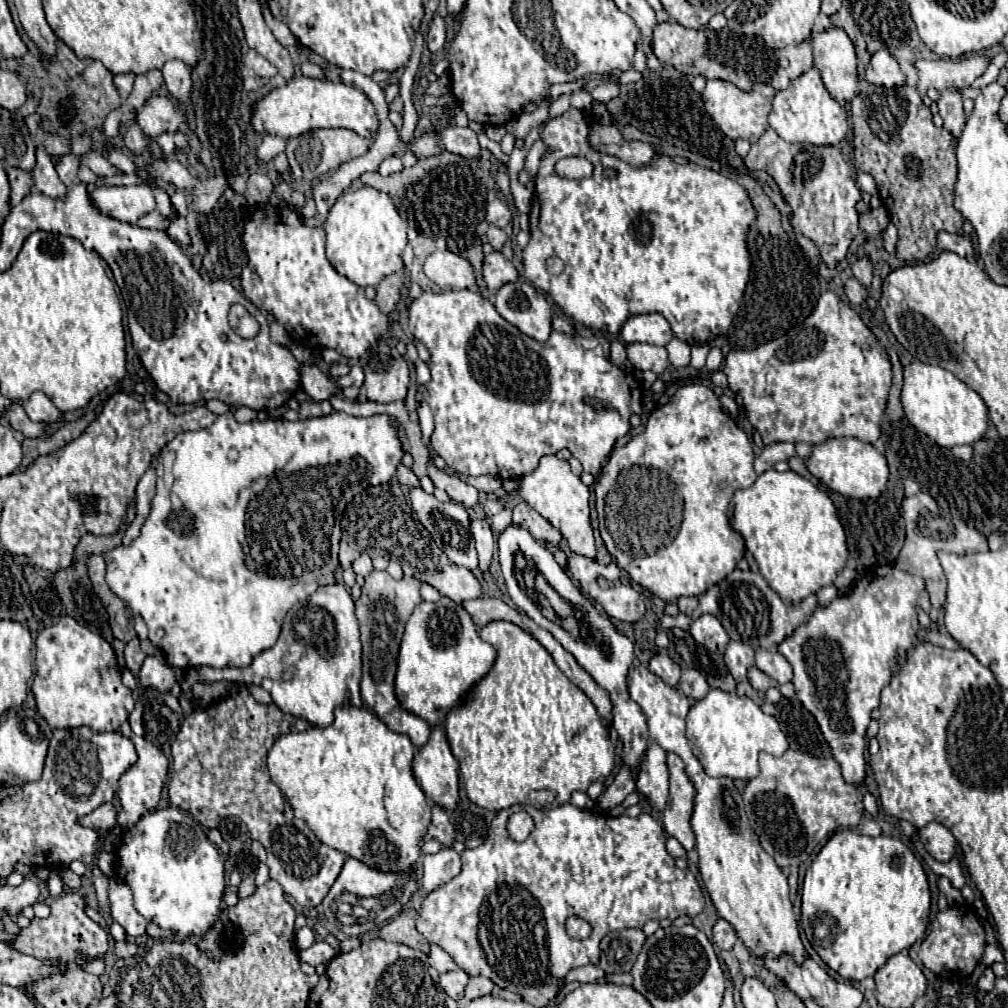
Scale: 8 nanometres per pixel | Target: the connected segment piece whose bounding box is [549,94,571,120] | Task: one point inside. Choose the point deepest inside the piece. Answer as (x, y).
(561, 105)

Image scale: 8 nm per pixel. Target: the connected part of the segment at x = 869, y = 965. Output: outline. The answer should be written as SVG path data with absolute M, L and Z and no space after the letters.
M851 830L835 832L821 848L805 874L801 900L801 924L807 940L831 970L851 982L861 982L863 978L873 976L887 958L907 950L915 940L925 938L931 908L927 876L909 846L897 838L869 838Z

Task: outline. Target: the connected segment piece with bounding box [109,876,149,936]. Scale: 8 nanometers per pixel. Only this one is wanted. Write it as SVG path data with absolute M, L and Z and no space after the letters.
M113 876L109 882L109 910L111 910L111 918L119 922L129 936L145 934L149 922L135 910L129 886L117 876Z

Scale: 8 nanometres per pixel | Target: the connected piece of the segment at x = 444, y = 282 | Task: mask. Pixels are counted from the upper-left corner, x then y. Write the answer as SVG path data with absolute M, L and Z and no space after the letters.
M435 250L425 260L423 270L441 290L465 290L475 286L473 266L451 250Z

